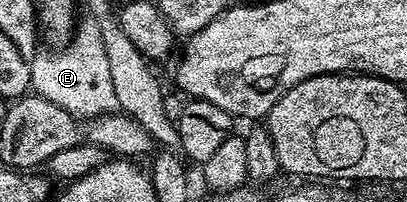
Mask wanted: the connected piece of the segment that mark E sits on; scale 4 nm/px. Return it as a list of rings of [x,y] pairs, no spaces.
[[[82,16],[68,45],[49,50],[53,51],[39,51],[33,59],[32,90],[36,94],[83,121],[114,114],[119,109],[115,85],[112,84],[111,65],[108,64],[107,49],[104,48],[97,19]]]

